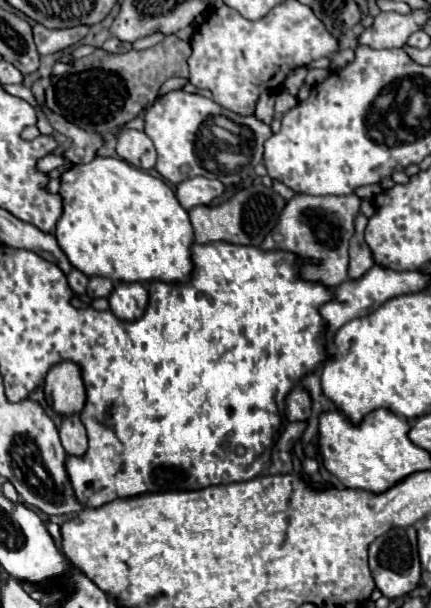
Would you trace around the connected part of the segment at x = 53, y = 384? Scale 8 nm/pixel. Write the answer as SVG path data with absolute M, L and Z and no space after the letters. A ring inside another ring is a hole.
M60 362L52 366L44 382L44 394L50 406L62 418L80 414L86 402L86 390L78 366L72 362Z

